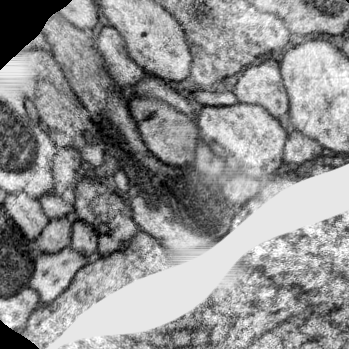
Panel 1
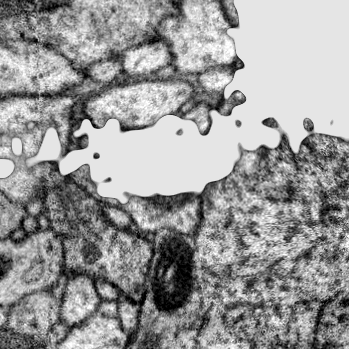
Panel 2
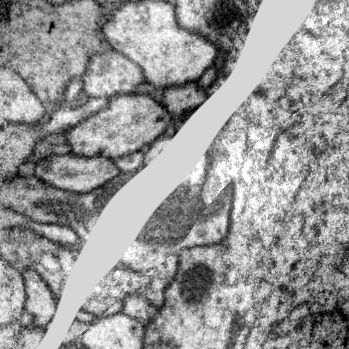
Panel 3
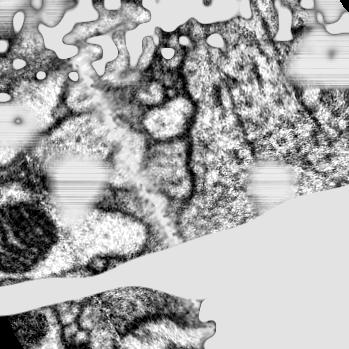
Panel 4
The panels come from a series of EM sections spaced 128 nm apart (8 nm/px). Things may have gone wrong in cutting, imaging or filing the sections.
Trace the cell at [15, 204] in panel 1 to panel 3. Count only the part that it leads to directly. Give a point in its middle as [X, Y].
[33, 339]

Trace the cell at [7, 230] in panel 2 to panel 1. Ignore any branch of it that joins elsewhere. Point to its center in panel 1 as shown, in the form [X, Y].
[38, 76]

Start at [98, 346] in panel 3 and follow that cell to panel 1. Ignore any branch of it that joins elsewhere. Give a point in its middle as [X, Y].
[50, 277]

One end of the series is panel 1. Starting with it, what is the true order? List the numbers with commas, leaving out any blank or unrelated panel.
1, 3, 2, 4

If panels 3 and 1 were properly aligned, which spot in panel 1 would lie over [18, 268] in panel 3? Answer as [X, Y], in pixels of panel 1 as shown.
[62, 163]

